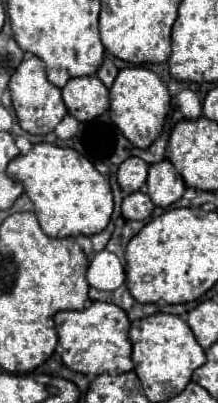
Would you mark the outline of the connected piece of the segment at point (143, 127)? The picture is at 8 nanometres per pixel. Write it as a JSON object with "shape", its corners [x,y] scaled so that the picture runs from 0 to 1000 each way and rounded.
{"shape":[[[647,164],[610,169],[564,169],[546,174],[518,213],[509,213],[509,298],[555,318],[564,337],[628,367],[683,367],[739,333],[766,278],[775,278],[775,223],[766,213],[729,199],[729,189]]]}

